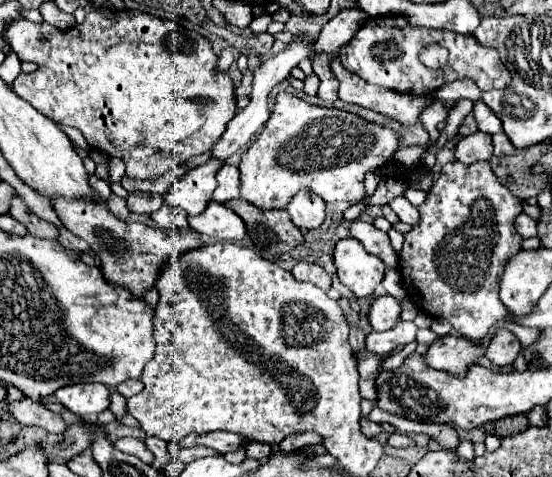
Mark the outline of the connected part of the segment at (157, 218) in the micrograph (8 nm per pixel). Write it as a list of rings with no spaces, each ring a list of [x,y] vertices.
[[[163,204],[157,212],[149,214],[151,222],[157,226],[157,228],[173,228],[173,230],[187,230],[189,224],[187,224],[187,214],[185,210],[181,208],[173,208],[169,204]]]

